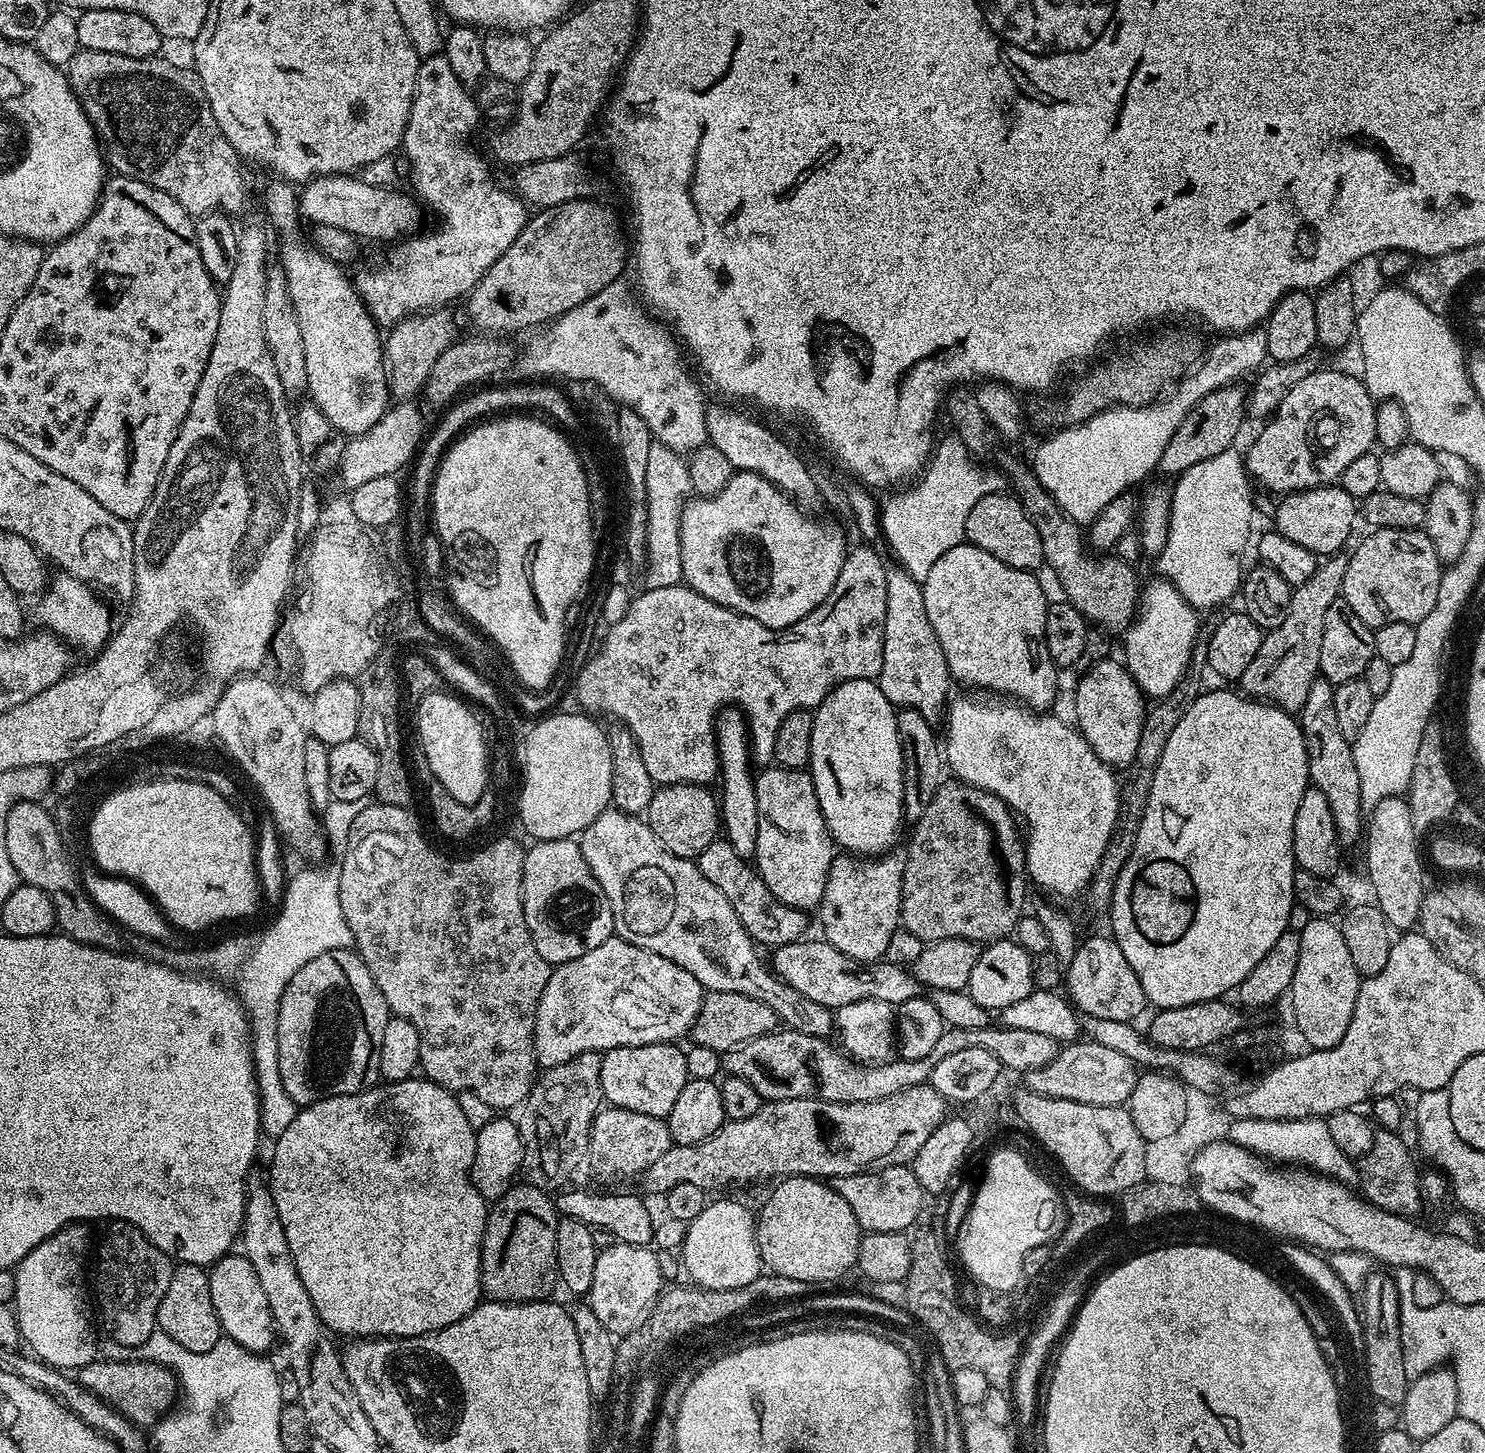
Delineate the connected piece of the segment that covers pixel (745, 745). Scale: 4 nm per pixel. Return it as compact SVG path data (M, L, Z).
M728 706L717 715L714 725L716 733L716 757L720 760L718 773L718 803L720 806L720 823L723 839L738 850L745 858L756 855L758 842L758 798L756 797L756 776L754 761L748 738L748 721L743 712L735 706Z

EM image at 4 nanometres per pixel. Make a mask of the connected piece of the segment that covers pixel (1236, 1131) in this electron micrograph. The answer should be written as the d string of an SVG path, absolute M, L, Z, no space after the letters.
M1307 1116L1301 1120L1236 1120L1230 1139L1232 1143L1240 1144L1249 1152L1280 1166L1303 1166L1341 1182L1355 1181L1358 1176L1357 1165L1328 1136L1324 1118Z

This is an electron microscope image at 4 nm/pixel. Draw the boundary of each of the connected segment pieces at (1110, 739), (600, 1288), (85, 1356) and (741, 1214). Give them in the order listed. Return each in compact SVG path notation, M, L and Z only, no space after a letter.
M1119 659L1100 660L1076 681L1075 727L1086 738L1094 754L1106 765L1120 770L1132 763L1142 734L1146 697Z
M617 1241L596 1255L593 1281L591 1290L586 1294L586 1302L602 1326L618 1338L645 1326L662 1294L662 1268L652 1250Z
M81 1222L78 1224L67 1224L62 1230L58 1230L50 1238L46 1238L46 1242L38 1242L38 1246L34 1246L34 1250L30 1250L30 1254L26 1254L26 1258L22 1258L22 1262L16 1265L14 1271L16 1277L14 1278L14 1298L12 1304L14 1305L14 1315L16 1318L16 1325L20 1331L21 1341L26 1345L29 1344L31 1355L38 1360L43 1360L45 1364L52 1368L59 1368L61 1370L78 1370L82 1366L86 1366L90 1362L94 1362L98 1358L96 1352L96 1332L92 1329L92 1316L94 1320L94 1312L88 1309L88 1292L84 1289L84 1255L89 1255L90 1244L88 1248L88 1228L87 1223Z
M736 1200L709 1201L698 1217L687 1223L680 1247L684 1268L697 1287L738 1289L762 1274L763 1260L756 1240L755 1215Z

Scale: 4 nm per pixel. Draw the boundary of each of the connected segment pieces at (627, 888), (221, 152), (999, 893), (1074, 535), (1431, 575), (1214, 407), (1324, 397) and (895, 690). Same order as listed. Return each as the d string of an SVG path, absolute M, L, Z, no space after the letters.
M607 808L592 825L583 829L578 843L591 873L610 902L613 929L621 939L659 954L691 972L708 992L746 994L746 998L758 998L766 1002L766 1006L774 1010L777 1021L785 1029L821 1038L833 1035L833 1009L818 1006L818 1002L810 1002L810 998L798 994L798 990L787 988L781 980L776 979L766 967L765 961L764 964L760 961L760 956L756 953L757 945L748 937L747 930L722 890L714 882L706 880L695 861L678 858L666 850L650 830L647 821Z
M81 50L76 52L72 61L66 65L68 84L74 90L74 94L83 106L85 114L90 118L92 127L96 129L96 135L104 153L107 167L117 176L129 176L135 180L141 180L154 185L158 190L162 190L162 194L170 194L170 198L174 198L174 202L178 202L178 206L182 206L182 210L186 210L188 215L193 218L205 216L208 212L221 211L225 214L233 214L232 212L242 211L244 203L248 200L248 188L244 185L243 174L240 173L242 161L234 148L230 146L230 142L226 142L226 134L222 134L222 130L214 118L214 110L210 110L210 102L206 98L206 90L202 90L202 82L198 78L198 74L191 67L179 68L178 65L171 64L168 60L160 59L126 58L122 54L106 54L98 50Z
M959 782L941 783L930 798L926 810L915 817L908 852L904 856L904 877L900 895L900 922L920 940L931 942L942 938L962 938L984 946L1011 937L1024 908L1024 840L1016 833L1017 821L996 796L983 788L971 788Z
M1008 461L1004 472L1011 489L1026 510L1027 517L1034 522L1035 529L1042 538L1045 565L1054 570L1065 594L1065 601L1078 609L1085 620L1105 631L1120 632L1127 628L1135 619L1139 603L1140 586L1139 583L1136 584L1133 570L1126 563L1110 558L1111 556L1090 556L1083 551L1086 540L1081 527L1061 511L1025 461Z
M1377 528L1369 533L1348 556L1341 597L1370 629L1386 626L1386 622L1420 624L1426 614L1436 612L1434 602L1438 602L1442 562L1434 542L1418 528Z
M1228 384L1225 388L1214 390L1214 394L1206 394L1202 402L1198 402L1186 414L1182 426L1170 438L1170 446L1162 450L1159 471L1165 472L1169 478L1190 470L1198 462L1206 462L1206 458L1214 458L1214 454L1222 454L1222 450L1233 447L1240 432L1240 423L1246 420L1246 392L1236 384Z
M1312 372L1282 398L1246 451L1244 466L1249 477L1279 494L1335 485L1354 458L1373 451L1376 405L1359 375Z
M899 566L885 567L885 574L886 622L882 642L882 670L878 677L880 689L897 709L913 708L931 725L939 725L950 700L950 677L946 654L942 654L942 646L938 646L930 618L926 618L921 581L913 579Z

